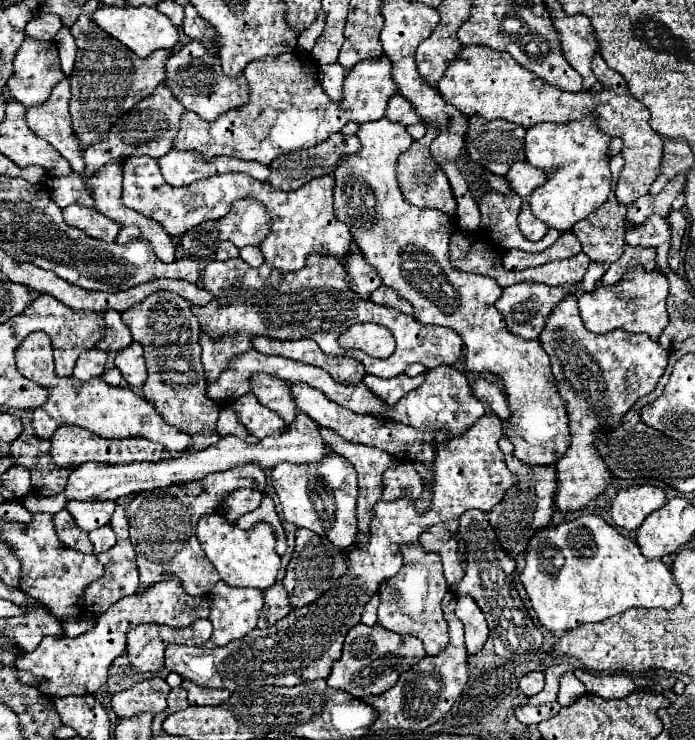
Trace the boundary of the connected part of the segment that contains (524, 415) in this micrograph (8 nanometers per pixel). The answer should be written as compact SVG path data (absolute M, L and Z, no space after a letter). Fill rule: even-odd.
M380 118L376 122L360 124L360 142L362 148L358 154L344 158L338 170L334 172L336 188L334 188L334 214L340 222L350 228L352 238L360 246L364 258L378 270L382 282L392 286L402 298L406 298L414 308L414 318L422 324L452 328L464 340L464 348L468 352L466 368L470 372L496 374L502 378L506 388L506 396L510 402L510 418L506 422L506 436L514 444L514 456L528 466L554 466L570 446L570 430L568 430L568 414L566 402L558 394L556 380L550 372L550 360L538 340L524 340L508 332L504 316L494 308L494 302L500 298L502 288L494 278L458 272L452 268L448 260L448 242L452 236L454 220L448 214L432 210L432 208L414 208L404 202L398 182L396 182L396 160L402 152L410 148L414 142L402 124L390 122L388 118Z

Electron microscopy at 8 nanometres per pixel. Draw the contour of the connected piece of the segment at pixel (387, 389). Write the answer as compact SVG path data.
M400 374L396 378L388 378L388 380L382 380L382 378L376 378L376 376L364 376L364 384L374 392L378 394L382 400L388 402L388 406L396 406L396 402L406 396L410 390L416 390L422 382L424 382L424 374L416 376L416 378L410 378L406 374Z

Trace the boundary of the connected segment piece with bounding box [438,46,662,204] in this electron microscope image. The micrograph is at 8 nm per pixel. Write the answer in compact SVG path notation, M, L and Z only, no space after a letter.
M466 46L460 58L450 62L438 88L440 94L444 94L442 98L456 106L464 118L470 118L474 114L486 120L504 118L526 130L542 122L566 124L592 114L598 122L600 132L610 138L622 138L620 154L624 158L624 168L616 184L616 198L622 204L632 204L636 202L636 198L644 196L650 190L652 178L656 178L656 174L660 172L662 136L650 128L648 108L630 94L622 74L608 68L600 54L596 54L596 58L592 60L592 70L596 80L602 84L600 92L568 93L556 90L534 72L522 68L508 52L496 52L488 46Z

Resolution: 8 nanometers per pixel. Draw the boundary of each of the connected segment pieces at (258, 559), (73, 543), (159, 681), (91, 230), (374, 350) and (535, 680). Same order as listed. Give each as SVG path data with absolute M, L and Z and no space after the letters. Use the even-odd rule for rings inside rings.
M200 518L196 526L196 538L206 552L208 560L220 574L220 580L228 586L236 588L268 588L276 582L276 574L280 568L280 556L276 554L276 538L272 534L272 526L258 524L254 530L240 530L236 524L224 522L224 518Z
M60 510L58 514L54 514L52 520L54 520L56 534L60 538L60 544L64 548L72 548L72 550L78 550L84 554L92 554L92 542L88 538L88 534L74 524L74 518L68 514L68 510Z
M154 676L112 696L112 708L120 718L132 718L142 712L162 712L170 686L164 678Z
M80 204L66 206L62 210L62 216L68 226L74 226L74 228L86 232L90 238L104 240L104 242L112 242L120 230L120 226L116 226L116 222L112 222L112 220L104 218L102 214L96 214L96 210L80 206Z
M371 322L353 324L339 336L338 343L346 349L364 350L374 358L388 358L396 350L396 340L392 332L386 326Z
M528 672L520 680L520 688L526 696L534 696L544 688L544 672Z

